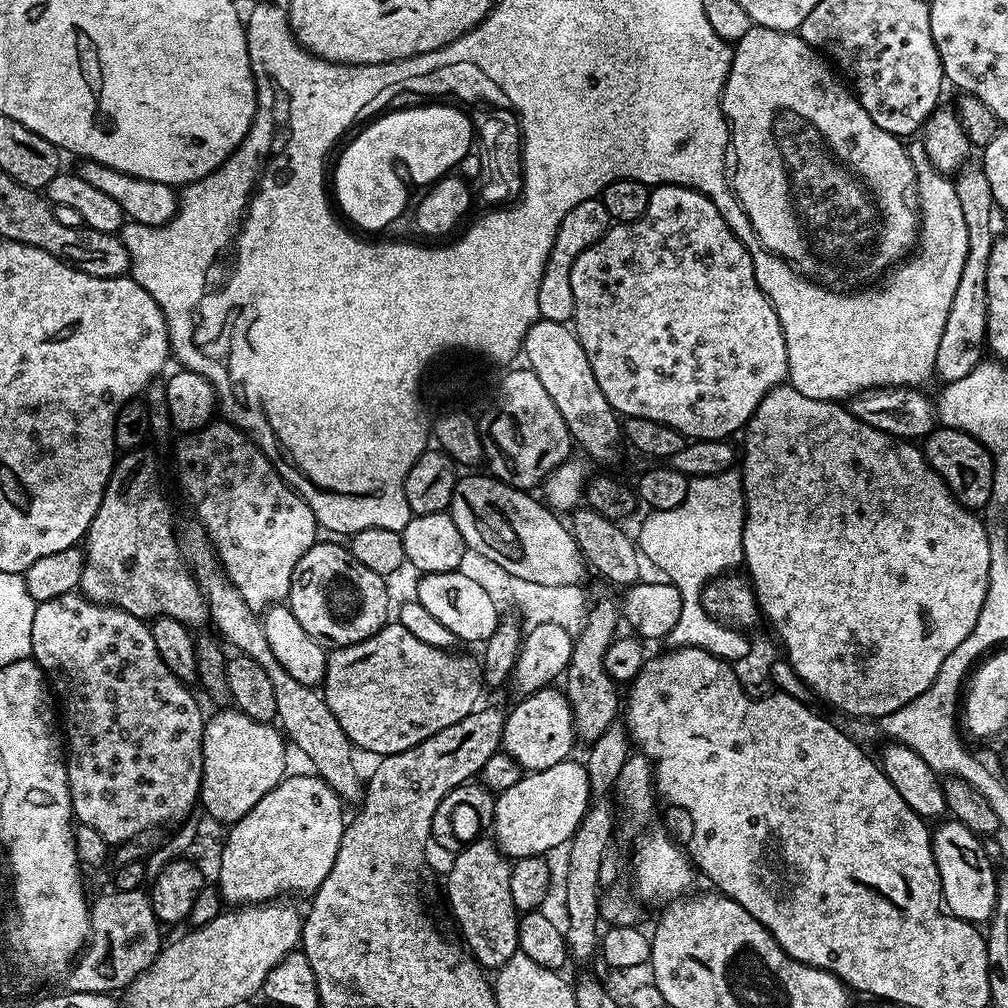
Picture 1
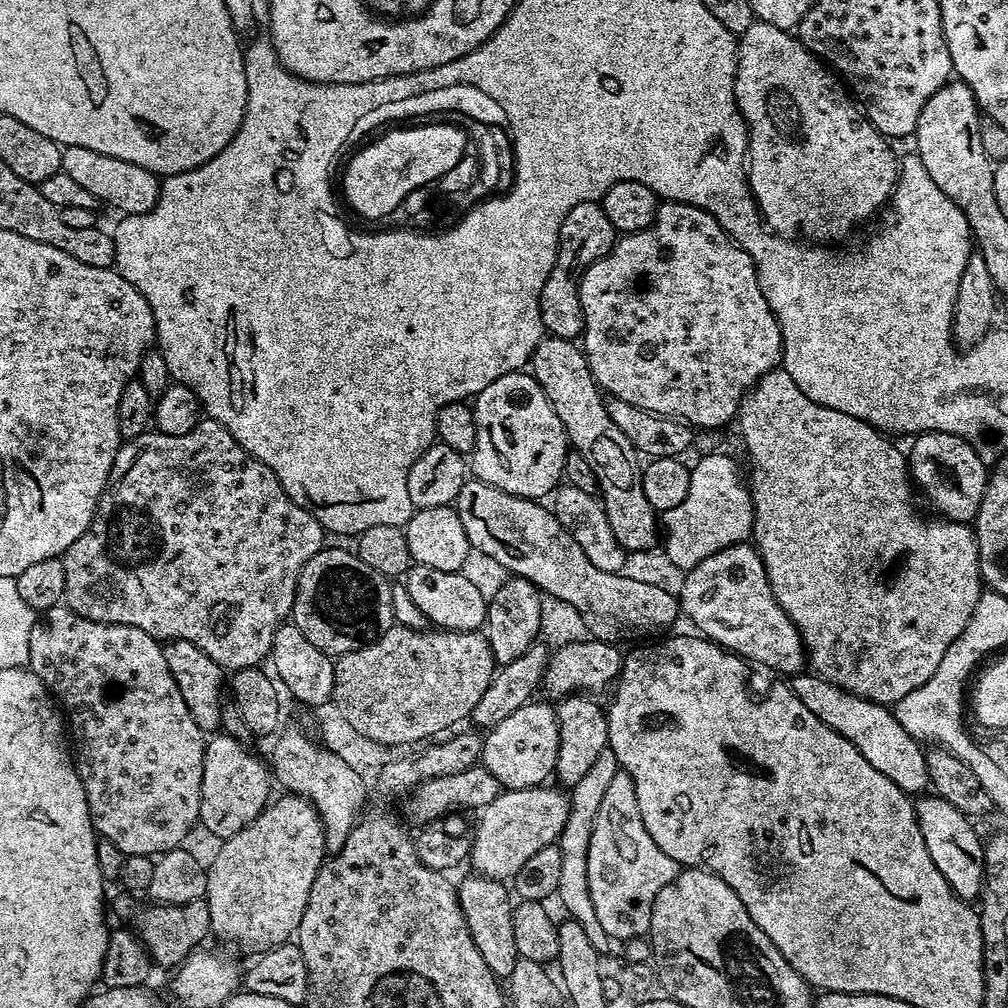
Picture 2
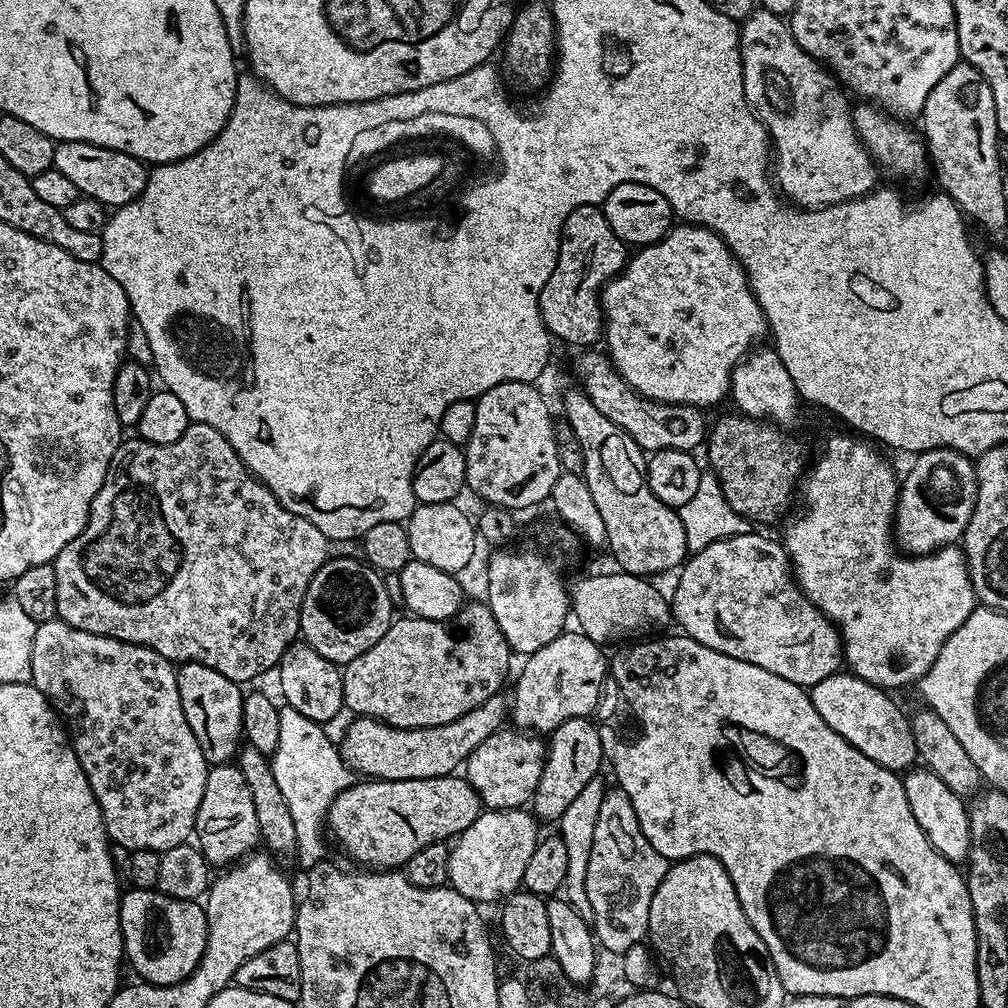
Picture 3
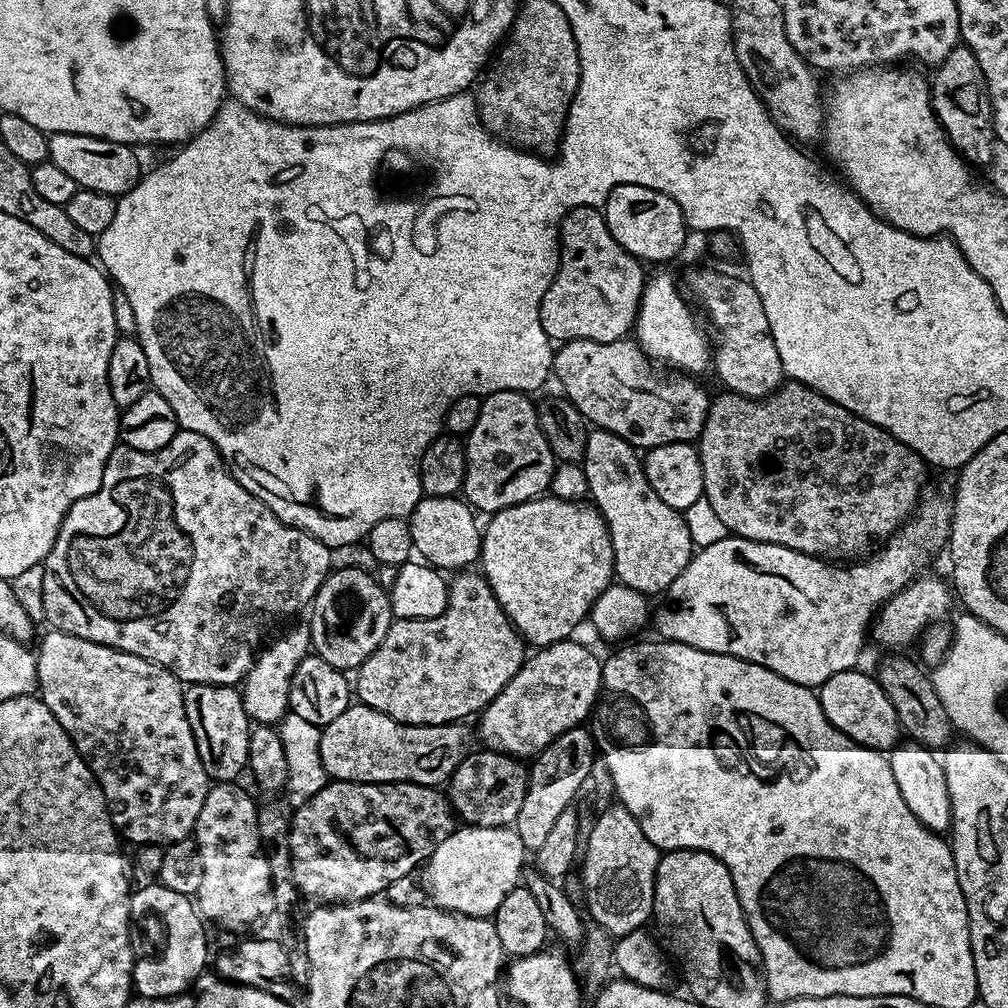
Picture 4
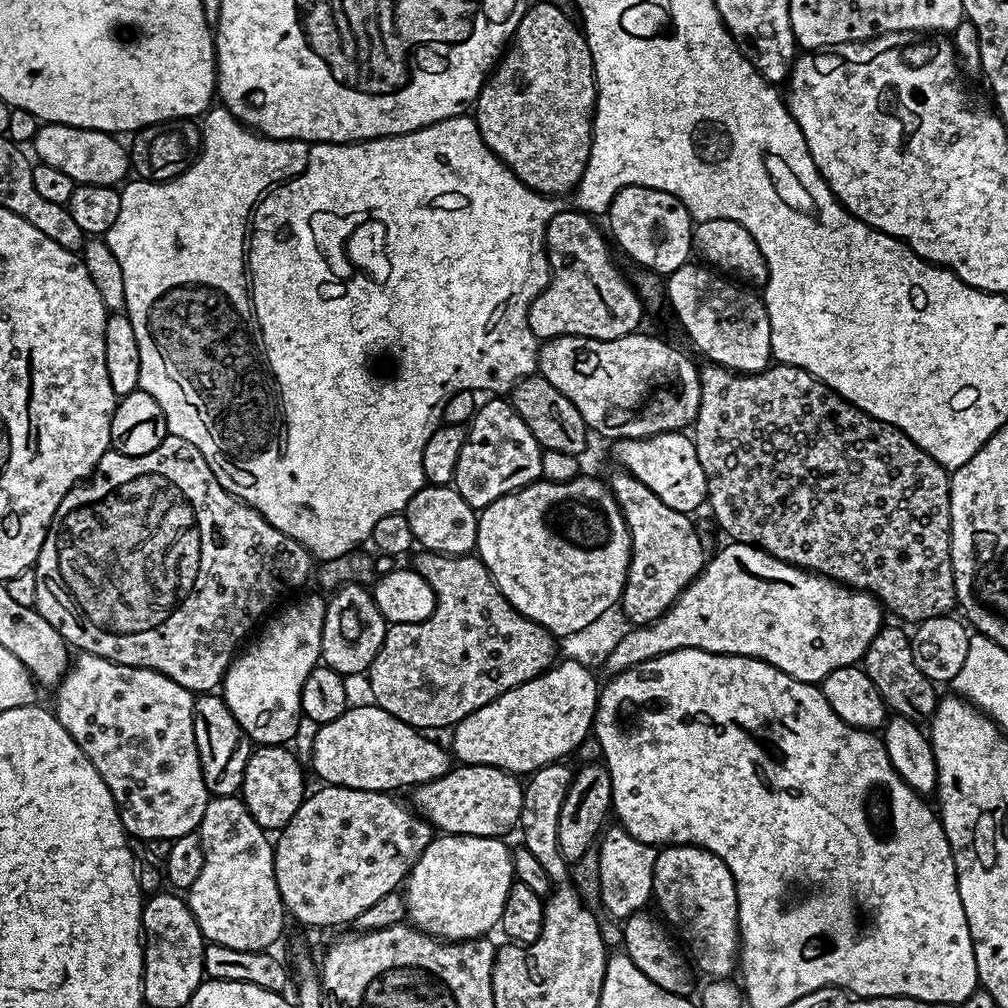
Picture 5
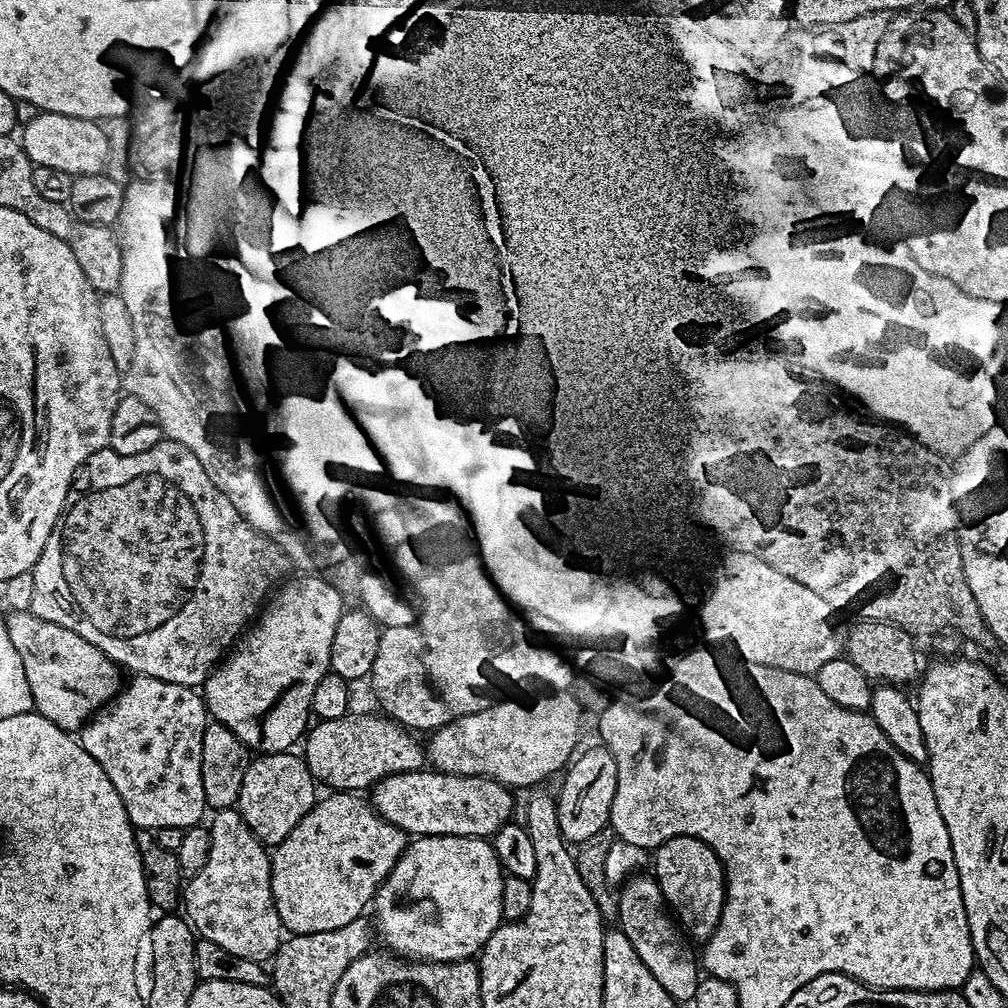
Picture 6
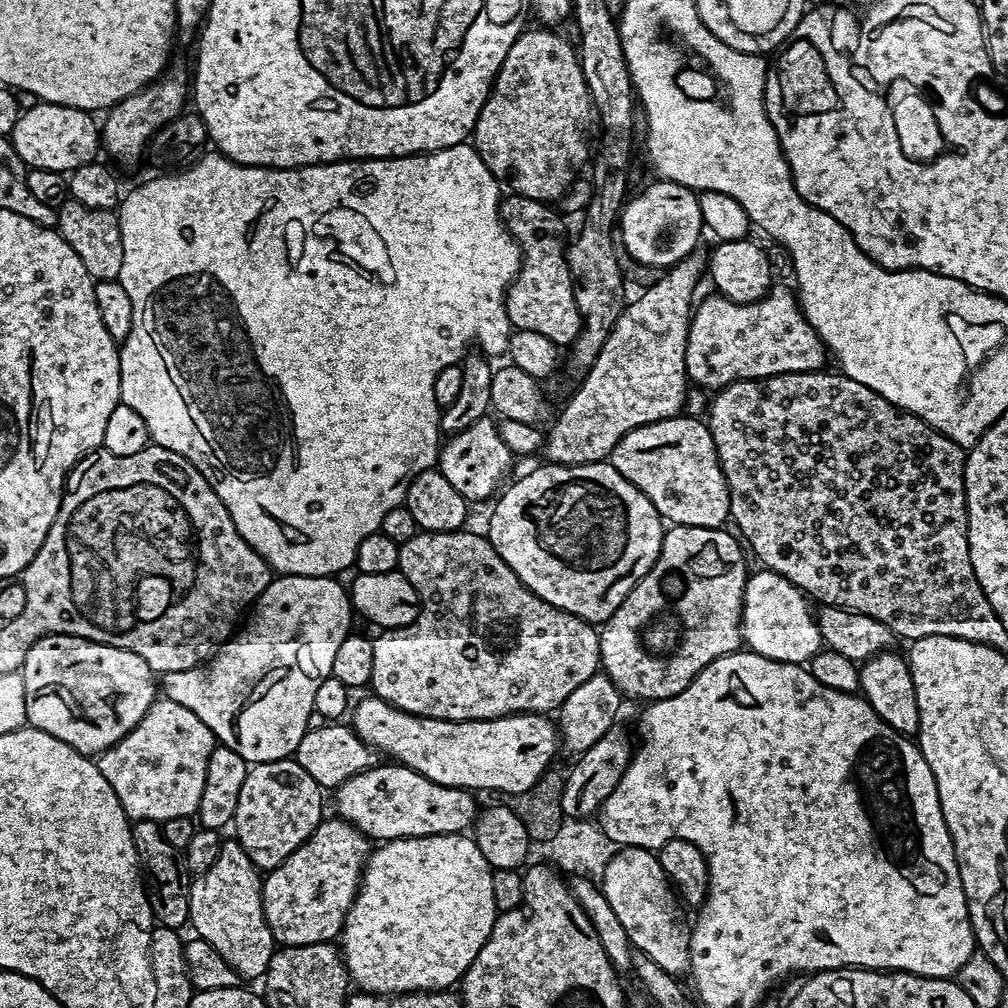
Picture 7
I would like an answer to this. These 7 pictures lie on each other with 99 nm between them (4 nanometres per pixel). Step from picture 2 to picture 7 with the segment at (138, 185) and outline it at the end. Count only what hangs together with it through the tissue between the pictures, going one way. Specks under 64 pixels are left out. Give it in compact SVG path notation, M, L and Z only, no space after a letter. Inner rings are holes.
M41 102L34 106L34 110L21 112L10 139L18 158L22 158L22 162L28 168L67 174L78 166L86 166L90 161L97 159L102 148L102 132L96 119L91 112Z

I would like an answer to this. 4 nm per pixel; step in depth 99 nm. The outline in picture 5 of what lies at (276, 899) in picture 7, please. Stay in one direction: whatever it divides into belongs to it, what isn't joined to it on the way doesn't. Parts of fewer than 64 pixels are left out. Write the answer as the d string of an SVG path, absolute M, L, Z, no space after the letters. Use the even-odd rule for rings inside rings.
M324 784L317 792L309 791L305 795L302 806L290 818L290 822L285 828L279 829L278 835L274 840L274 874L278 882L280 897L284 903L284 911L289 917L292 916L300 924L309 924L312 928L336 928L339 924L351 925L362 914L362 910L370 910L378 898L386 898L386 894L397 891L407 881L408 874L418 862L422 850L434 839L434 829L423 816L417 814L407 803L395 800L395 795L387 792L367 792L366 790L354 790L346 786L337 784Z

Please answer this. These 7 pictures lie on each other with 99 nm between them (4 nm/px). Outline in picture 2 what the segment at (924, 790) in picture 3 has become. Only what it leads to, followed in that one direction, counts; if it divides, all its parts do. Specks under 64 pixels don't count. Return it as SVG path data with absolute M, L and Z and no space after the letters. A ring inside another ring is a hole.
M924 794L915 801L918 826L922 830L922 842L926 842L926 850L930 850L930 858L934 866L946 878L955 896L972 902L984 890L984 846L985 841L980 840L976 828L969 817L962 815L950 802L941 796Z

